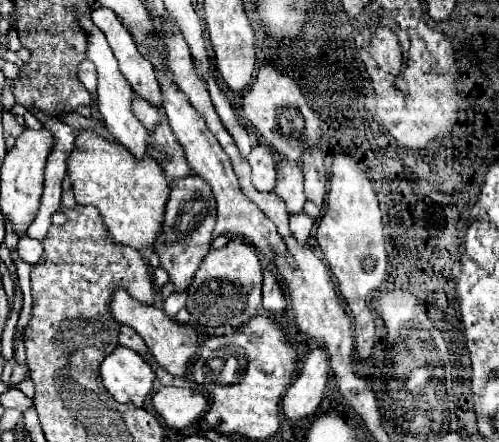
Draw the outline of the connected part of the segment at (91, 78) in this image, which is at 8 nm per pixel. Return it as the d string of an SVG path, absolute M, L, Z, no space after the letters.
M86 60L86 71L82 71L81 78L81 66L79 66L79 80L83 82L83 86L89 90L89 94L95 94L97 92L97 72L95 65Z

